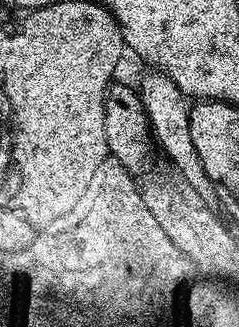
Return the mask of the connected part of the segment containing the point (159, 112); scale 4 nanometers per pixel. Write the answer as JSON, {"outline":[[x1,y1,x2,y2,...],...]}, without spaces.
{"outline":[[148,70,138,83,141,102,144,104,146,117,149,120,151,133,155,143,162,146,165,154,172,160,173,169,185,178,191,187,198,192,206,208,214,213,221,211,219,194,215,185,209,179,204,166,200,163,200,156,196,153,196,146,192,142,190,104,189,101,170,77,159,70]]}

